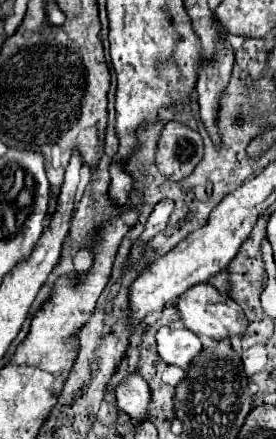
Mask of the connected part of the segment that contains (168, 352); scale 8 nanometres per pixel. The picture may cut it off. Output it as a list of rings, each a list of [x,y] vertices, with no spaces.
[[[162,326],[156,334],[156,342],[162,360],[182,370],[188,370],[188,366],[192,366],[192,358],[196,358],[202,352],[202,340],[185,326],[184,328]]]

